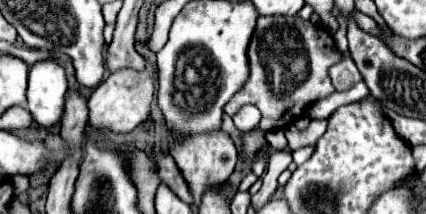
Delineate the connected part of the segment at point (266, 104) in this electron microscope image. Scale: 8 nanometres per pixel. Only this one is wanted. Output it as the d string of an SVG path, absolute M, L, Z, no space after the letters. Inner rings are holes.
M259 17L257 27L253 31L249 49L249 81L233 95L233 99L225 105L227 115L235 115L243 105L251 103L261 111L261 123L259 129L271 131L289 127L293 121L297 121L307 107L331 95L333 85L327 75L327 69L341 61L341 53L335 47L333 37L313 25L311 21L303 21L301 17ZM255 33L267 33L267 35L255 35Z

